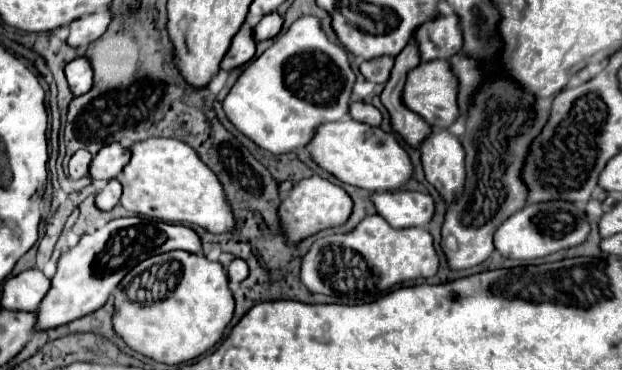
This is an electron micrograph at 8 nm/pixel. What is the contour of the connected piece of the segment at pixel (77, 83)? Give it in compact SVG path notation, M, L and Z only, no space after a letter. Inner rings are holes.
M79 56L79 58L71 60L65 66L65 76L67 76L71 92L75 96L81 96L81 94L89 92L91 84L93 84L93 68L91 68L89 58L87 56Z

